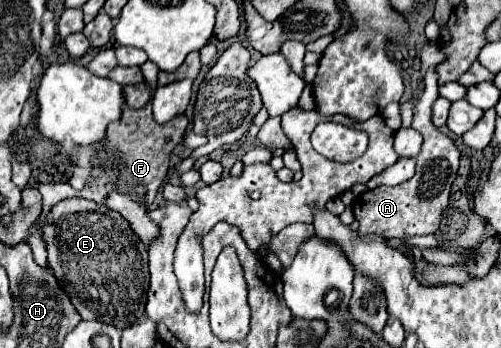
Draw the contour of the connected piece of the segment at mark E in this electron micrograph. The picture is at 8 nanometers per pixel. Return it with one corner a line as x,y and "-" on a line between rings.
63,199
53,205
39,227
47,247
47,265
83,321
95,319
125,329
145,315
149,289
147,247
119,213
95,201

